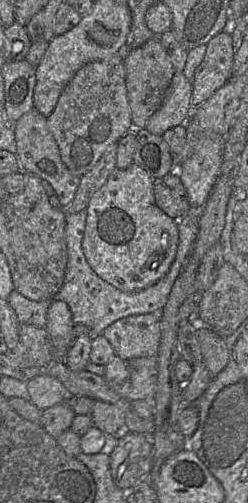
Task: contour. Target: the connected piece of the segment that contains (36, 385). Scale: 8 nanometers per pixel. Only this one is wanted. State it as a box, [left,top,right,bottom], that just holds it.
[26,376,67,410]

